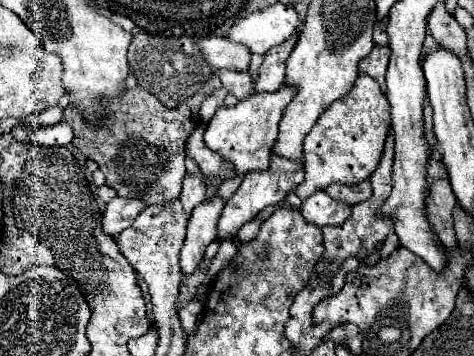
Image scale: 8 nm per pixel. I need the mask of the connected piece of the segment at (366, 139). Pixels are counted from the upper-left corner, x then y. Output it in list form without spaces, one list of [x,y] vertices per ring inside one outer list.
[[[361,75],[345,97],[329,105],[305,137],[305,179],[295,193],[301,199],[307,199],[311,193],[323,191],[331,183],[355,185],[369,179],[381,161],[383,145],[391,131],[389,123],[391,117],[387,97],[371,77]]]

